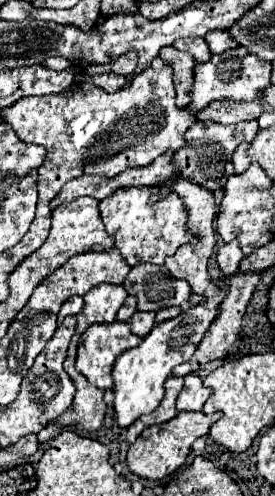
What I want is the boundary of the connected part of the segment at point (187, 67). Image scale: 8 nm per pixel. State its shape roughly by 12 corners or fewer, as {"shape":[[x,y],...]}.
{"shape":[[172,46],[160,50],[158,58],[174,70],[176,106],[188,106],[192,84],[192,54]]}

